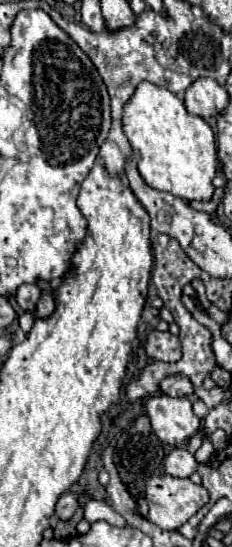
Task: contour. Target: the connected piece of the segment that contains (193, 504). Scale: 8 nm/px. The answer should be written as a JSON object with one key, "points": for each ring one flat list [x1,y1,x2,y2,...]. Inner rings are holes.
{"points":[[158,474,146,482,146,502,150,508,148,512,150,522,154,522,164,530,176,530,208,502,208,490,202,484,194,484,190,478,174,478,170,474]]}

